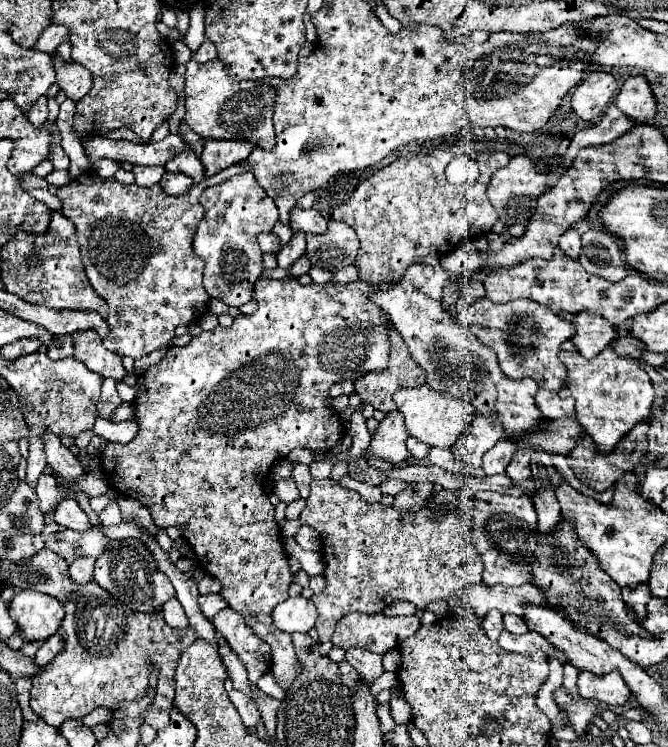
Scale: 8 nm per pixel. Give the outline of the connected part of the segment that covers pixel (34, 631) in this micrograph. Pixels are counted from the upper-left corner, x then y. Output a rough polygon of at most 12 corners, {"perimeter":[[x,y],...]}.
{"perimeter":[[36,590],[10,602],[10,616],[28,640],[56,634],[64,606]]}

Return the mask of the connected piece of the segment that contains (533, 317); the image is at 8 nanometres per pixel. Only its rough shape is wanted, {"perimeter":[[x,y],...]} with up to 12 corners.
{"perimeter":[[478,300],[458,322],[512,380],[558,392],[576,328],[534,300]]}

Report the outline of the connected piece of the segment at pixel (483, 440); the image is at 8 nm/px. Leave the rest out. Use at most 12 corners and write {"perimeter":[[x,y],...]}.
{"perimeter":[[476,412],[470,430],[452,446],[456,460],[476,476],[482,456],[502,438]]}

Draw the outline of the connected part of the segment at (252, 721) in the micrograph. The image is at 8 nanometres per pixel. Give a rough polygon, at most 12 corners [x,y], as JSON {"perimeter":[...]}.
{"perimeter":[[232,690],[230,702],[246,726],[258,724],[260,712],[250,696]]}

